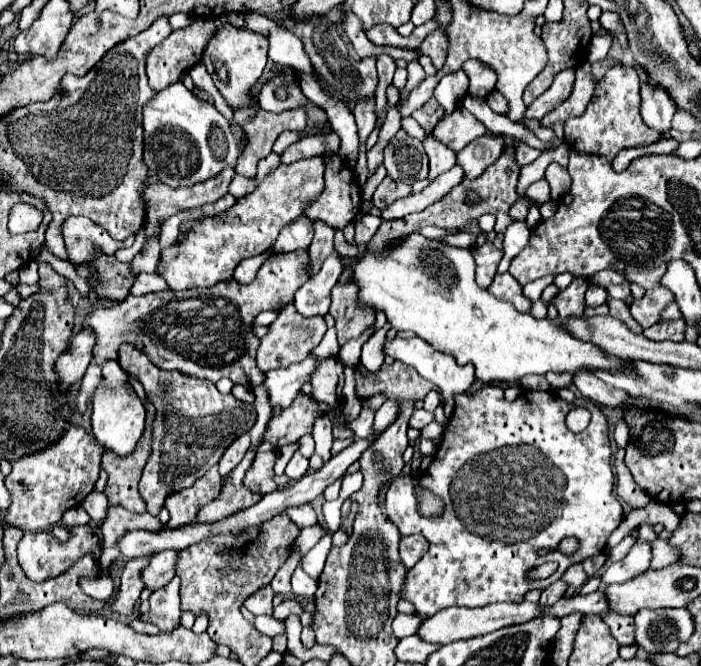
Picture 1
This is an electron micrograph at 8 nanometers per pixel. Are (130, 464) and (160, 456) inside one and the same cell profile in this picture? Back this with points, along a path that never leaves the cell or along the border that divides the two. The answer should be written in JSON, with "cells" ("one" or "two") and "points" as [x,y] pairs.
{"cells":"two","points":[[146,512],[146,505],[139,493],[138,484],[152,451],[152,424],[156,415],[156,409],[148,400]]}

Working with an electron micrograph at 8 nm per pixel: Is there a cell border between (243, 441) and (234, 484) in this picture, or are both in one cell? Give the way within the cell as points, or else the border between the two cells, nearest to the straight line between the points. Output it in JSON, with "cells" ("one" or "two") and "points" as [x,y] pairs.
{"cells":"two","points":[[223,479],[229,476],[229,473],[239,465],[249,447],[252,446]]}

